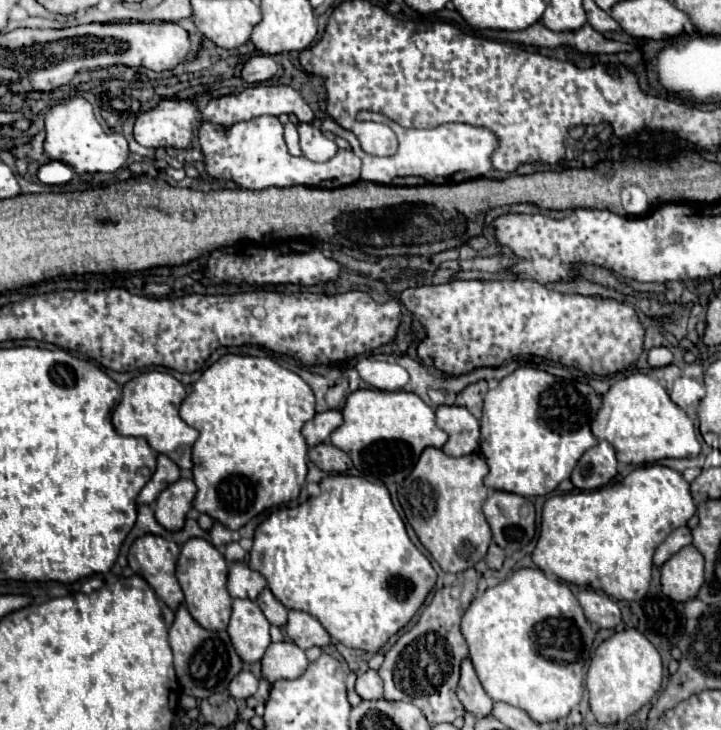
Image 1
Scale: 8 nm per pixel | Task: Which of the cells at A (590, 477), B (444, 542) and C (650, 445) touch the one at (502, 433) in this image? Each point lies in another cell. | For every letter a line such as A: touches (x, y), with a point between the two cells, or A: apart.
A: touches (582, 455)
B: touches (487, 471)
C: touches (594, 418)

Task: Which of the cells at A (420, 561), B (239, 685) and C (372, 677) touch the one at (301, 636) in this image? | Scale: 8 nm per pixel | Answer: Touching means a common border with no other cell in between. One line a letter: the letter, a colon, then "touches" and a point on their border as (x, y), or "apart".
A: touches (316, 619)
B: apart
C: apart

